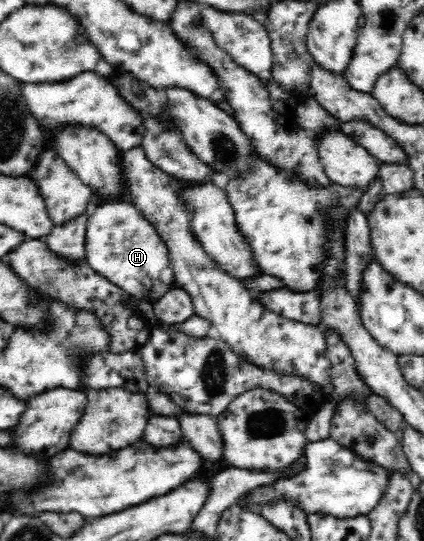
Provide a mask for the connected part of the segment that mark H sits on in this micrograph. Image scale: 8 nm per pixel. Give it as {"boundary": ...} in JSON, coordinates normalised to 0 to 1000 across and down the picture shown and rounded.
{"boundary":[[[292,364],[283,372],[250,372],[226,377],[203,405],[198,457],[200,482],[222,503],[325,553],[363,560],[382,545],[389,545],[415,521],[406,492],[401,492],[396,458],[382,447],[382,438],[373,436],[363,416],[335,399],[325,383]]]}

